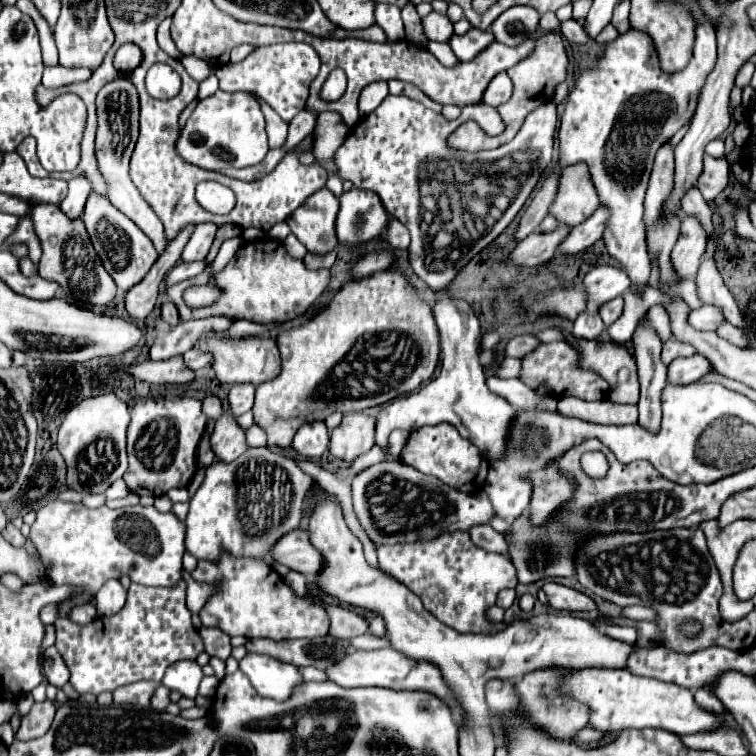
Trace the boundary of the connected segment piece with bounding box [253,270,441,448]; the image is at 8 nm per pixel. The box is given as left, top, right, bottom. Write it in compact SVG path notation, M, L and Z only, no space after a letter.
M401 270L375 272L367 278L347 282L309 322L281 330L277 346L283 362L281 374L257 386L253 414L255 424L267 432L267 446L279 448L291 446L293 434L305 422L325 420L333 412L361 412L419 388L433 376L441 356L441 338L431 306L421 300L417 288Z

